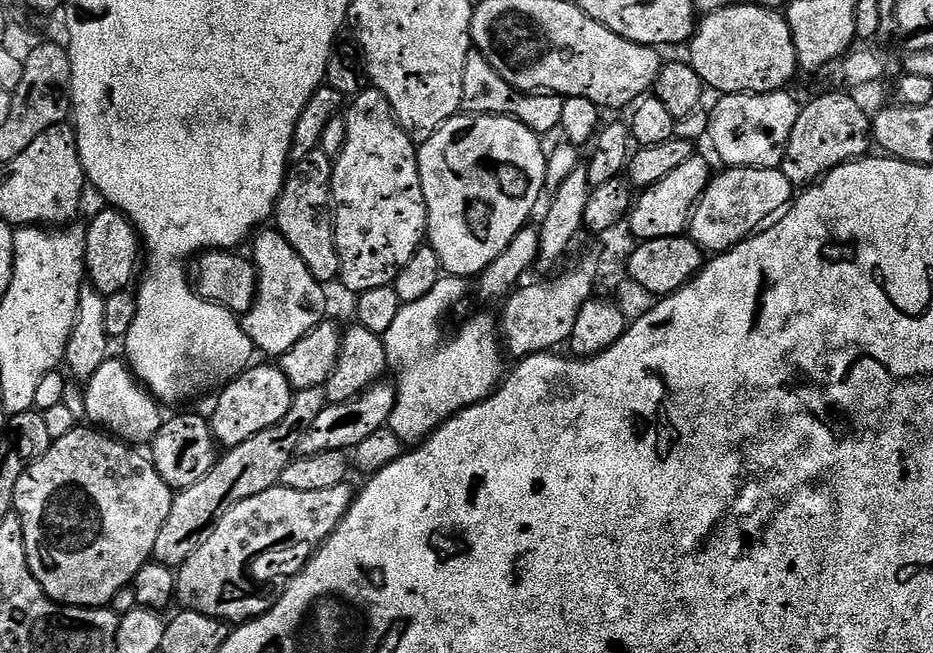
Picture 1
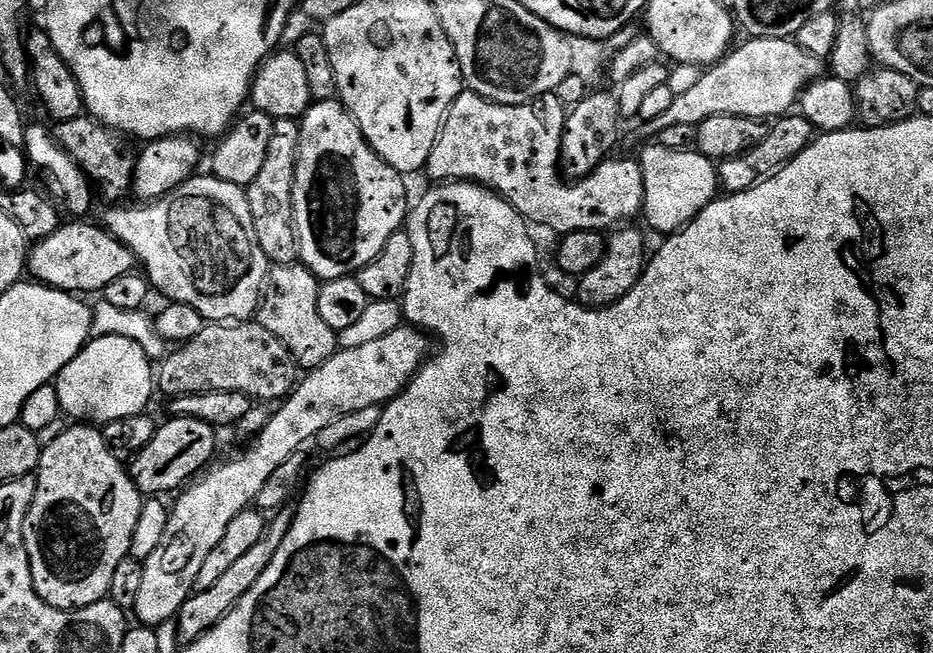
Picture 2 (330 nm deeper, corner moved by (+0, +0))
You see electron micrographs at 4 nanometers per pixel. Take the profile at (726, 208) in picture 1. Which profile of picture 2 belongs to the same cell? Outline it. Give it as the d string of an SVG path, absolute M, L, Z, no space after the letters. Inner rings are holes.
M659 142L649 143L644 150L638 156L644 179L642 220L656 232L679 232L698 213L706 210L708 204L717 199L721 191L717 165L695 150L671 152Z

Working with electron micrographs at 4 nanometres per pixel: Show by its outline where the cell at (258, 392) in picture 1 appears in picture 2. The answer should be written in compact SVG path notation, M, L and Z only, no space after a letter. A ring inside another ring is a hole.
M172 416L168 418L168 421L161 423L156 429L154 438L150 438L150 446L146 446L141 452L137 452L135 456L131 457L130 460L130 471L132 474L132 481L138 486L138 490L148 498L155 497L157 494L164 494L160 492L172 492L175 493L177 490L183 489L185 485L189 483L193 478L199 477L201 473L205 471L213 463L212 455L216 452L216 436L218 436L217 429L211 428L206 422L202 422L198 418L186 418L185 416Z

